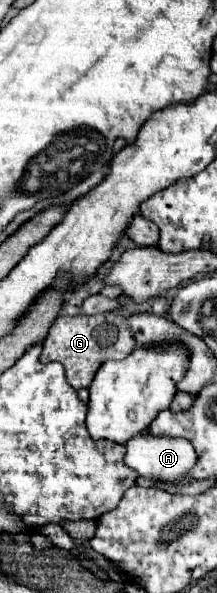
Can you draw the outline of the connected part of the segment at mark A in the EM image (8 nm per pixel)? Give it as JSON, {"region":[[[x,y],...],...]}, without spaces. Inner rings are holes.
{"region":[[[141,432],[139,436],[133,436],[131,440],[127,440],[125,444],[127,452],[125,452],[125,464],[129,468],[133,468],[139,476],[163,482],[163,484],[177,484],[183,478],[187,478],[193,470],[193,464],[197,464],[197,456],[195,456],[195,448],[193,444],[189,444],[189,440],[181,440],[181,438],[165,438],[165,436],[153,436],[151,432]]]}

